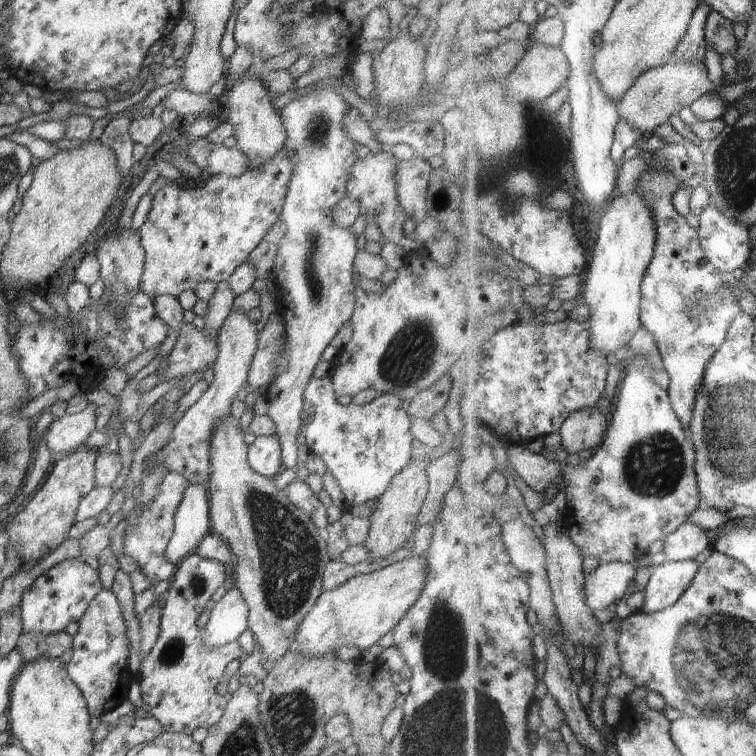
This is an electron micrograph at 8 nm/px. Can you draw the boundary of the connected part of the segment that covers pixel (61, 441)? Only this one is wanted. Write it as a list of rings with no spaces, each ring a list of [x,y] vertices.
[[[94,406],[79,413],[55,418],[44,434],[44,441],[51,452],[69,454],[84,446],[88,436],[96,430]]]

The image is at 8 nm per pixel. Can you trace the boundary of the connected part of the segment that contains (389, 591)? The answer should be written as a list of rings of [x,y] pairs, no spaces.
[[[408,554],[400,562],[370,574],[358,575],[334,590],[322,591],[308,616],[298,626],[290,647],[295,647],[300,654],[312,656],[336,652],[342,646],[368,650],[385,634],[392,632],[396,623],[416,604],[426,584],[426,574],[428,568],[423,556]]]

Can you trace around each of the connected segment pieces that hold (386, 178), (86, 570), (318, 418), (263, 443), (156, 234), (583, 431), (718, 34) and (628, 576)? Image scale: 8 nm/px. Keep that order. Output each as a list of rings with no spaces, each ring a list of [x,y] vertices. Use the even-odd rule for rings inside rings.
[[[389,147],[382,150],[382,152],[376,153],[363,151],[358,160],[354,162],[354,166],[350,168],[348,182],[346,182],[346,198],[352,198],[352,200],[358,200],[360,202],[360,216],[363,216],[367,222],[369,215],[374,216],[374,222],[380,229],[384,237],[383,240],[386,243],[394,242],[394,244],[402,246],[408,252],[419,249],[420,247],[427,247],[428,245],[420,244],[414,241],[414,237],[410,238],[404,234],[402,226],[408,220],[408,216],[404,214],[404,210],[402,210],[400,202],[398,202],[396,180],[394,180],[398,161]]]
[[[82,558],[66,559],[54,565],[24,590],[20,604],[23,634],[54,634],[65,631],[70,622],[78,623],[102,588],[98,572]]]
[[[314,376],[304,390],[304,399],[315,408],[313,416],[303,425],[305,443],[332,472],[344,493],[345,509],[379,499],[392,478],[411,460],[413,436],[405,402],[394,394],[382,393],[365,405],[341,405],[335,401],[331,377]]]
[[[276,435],[256,437],[252,444],[247,445],[247,462],[250,468],[266,478],[273,479],[276,474],[282,472],[282,458],[280,456],[280,443]]]
[[[282,150],[258,170],[247,170],[238,177],[212,175],[210,178],[193,180],[189,186],[160,188],[152,200],[148,218],[137,230],[145,252],[145,263],[139,290],[148,296],[170,295],[178,297],[184,290],[192,290],[204,280],[227,281],[266,236],[272,223],[279,220],[286,198],[286,188],[292,176],[290,150]]]
[[[598,408],[578,410],[568,418],[560,432],[564,448],[570,454],[598,449],[603,445],[611,423],[611,417],[602,414]]]
[[[712,11],[708,21],[708,41],[720,52],[720,54],[731,54],[736,57],[739,50],[738,36],[734,30],[735,22],[726,18],[721,12]]]
[[[607,562],[599,565],[587,576],[588,604],[598,610],[618,603],[632,592],[636,572],[635,563]]]

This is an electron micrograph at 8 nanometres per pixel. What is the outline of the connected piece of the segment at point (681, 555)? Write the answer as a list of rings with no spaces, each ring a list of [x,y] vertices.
[[[690,520],[684,522],[670,538],[665,540],[666,560],[684,561],[700,556],[713,544],[707,532],[708,530]]]

